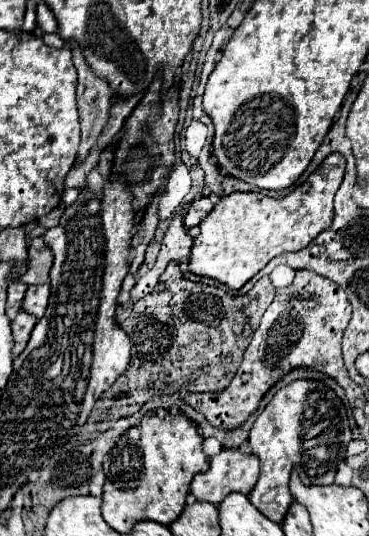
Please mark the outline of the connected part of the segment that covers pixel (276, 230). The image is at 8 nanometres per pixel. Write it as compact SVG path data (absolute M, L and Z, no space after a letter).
M332 153L322 161L322 165L300 187L296 187L286 197L274 199L274 197L268 197L262 193L238 193L238 191L222 197L214 205L214 209L208 213L208 217L198 225L200 235L192 243L188 271L194 275L200 275L200 277L216 279L216 281L228 285L230 289L240 289L260 269L264 269L270 259L274 259L286 251L304 249L312 239L316 239L316 235L320 231L330 227L332 217L334 217L332 201L342 183L342 177L344 177L344 157L338 153Z

